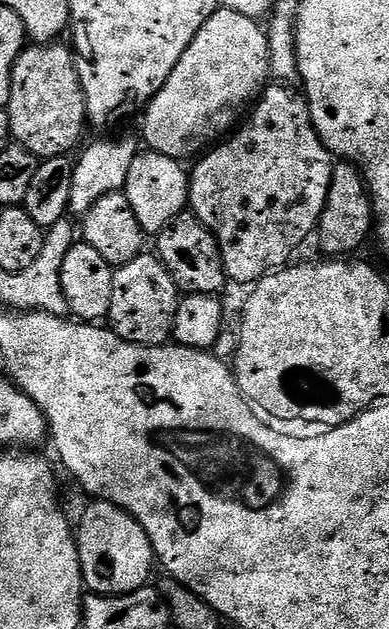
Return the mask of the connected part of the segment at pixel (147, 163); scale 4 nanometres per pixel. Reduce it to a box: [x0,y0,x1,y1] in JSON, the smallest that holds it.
[125,150,191,234]

